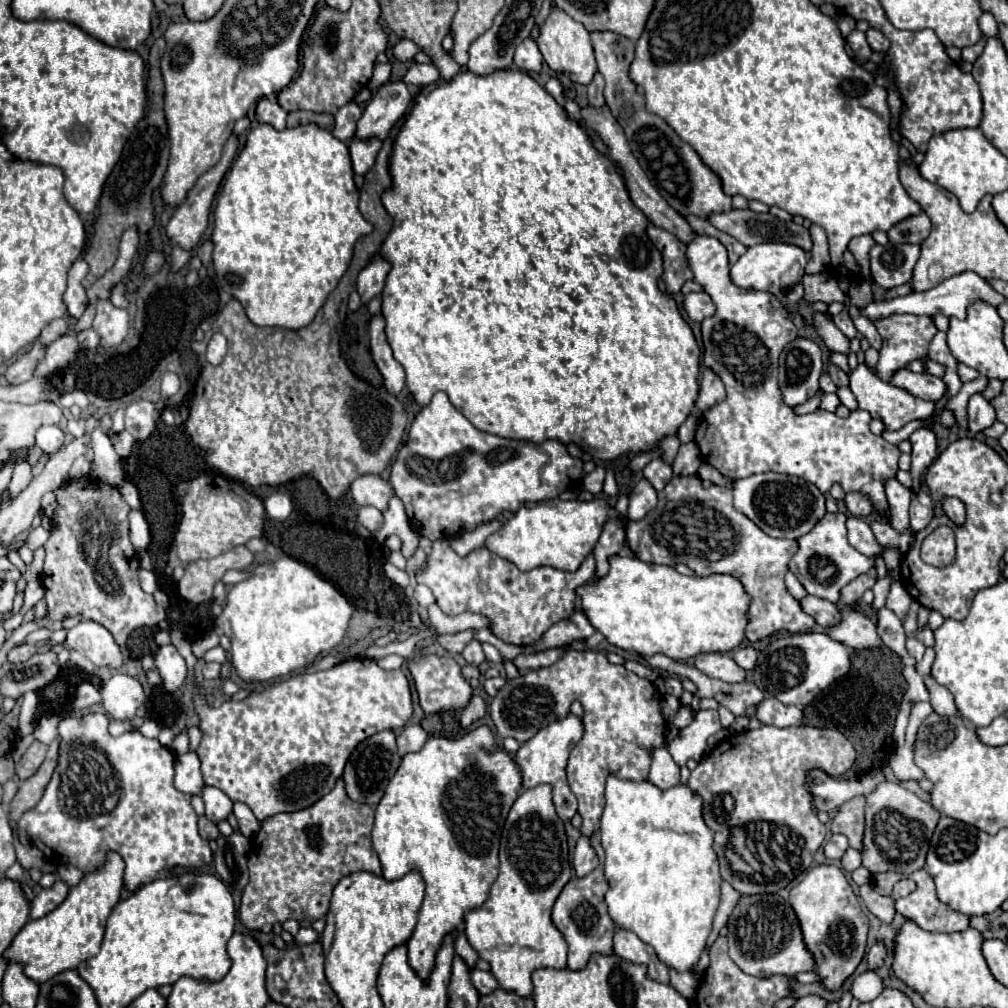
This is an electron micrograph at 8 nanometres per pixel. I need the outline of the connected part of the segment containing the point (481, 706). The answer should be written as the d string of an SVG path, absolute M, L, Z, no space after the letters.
M473 695L471 703L469 703L469 705L467 705L467 707L461 711L461 715L459 715L459 723L461 723L461 727L465 729L465 727L469 727L473 721L481 719L481 717L485 715L485 711L487 711L485 701L483 701L481 697Z

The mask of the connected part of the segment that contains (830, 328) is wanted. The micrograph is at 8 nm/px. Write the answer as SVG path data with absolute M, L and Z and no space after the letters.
M825 321L825 325L821 325L821 333L819 333L825 341L825 345L829 347L829 351L837 351L837 353L849 353L849 339L835 327L833 321Z

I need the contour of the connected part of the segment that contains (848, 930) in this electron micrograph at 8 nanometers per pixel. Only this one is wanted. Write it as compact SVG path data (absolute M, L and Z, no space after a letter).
M819 865L809 869L805 877L791 889L789 905L799 919L803 943L815 959L813 973L819 975L819 983L825 989L837 991L865 957L869 931L869 919L863 915L843 871L837 865Z

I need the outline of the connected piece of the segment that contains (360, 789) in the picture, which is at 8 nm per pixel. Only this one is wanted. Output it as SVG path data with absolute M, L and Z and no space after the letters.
M381 731L369 739L365 739L361 745L357 745L357 749L351 753L347 765L345 765L345 773L343 773L343 781L345 781L345 791L347 797L355 803L363 803L369 807L377 807L385 787L389 783L389 779L393 777L393 773L399 769L401 765L401 757L397 753L397 745L395 745L395 733L393 731Z

